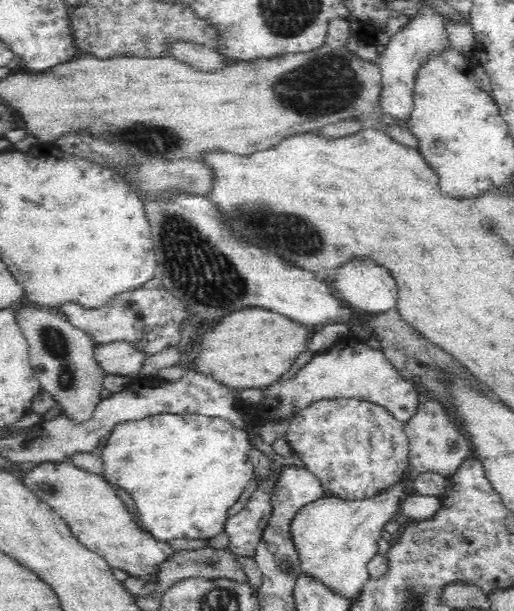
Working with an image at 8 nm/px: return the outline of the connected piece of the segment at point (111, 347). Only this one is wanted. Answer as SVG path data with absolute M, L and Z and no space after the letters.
M114 341L105 345L97 345L95 358L104 373L110 375L141 378L141 370L147 355L138 351L131 342Z

